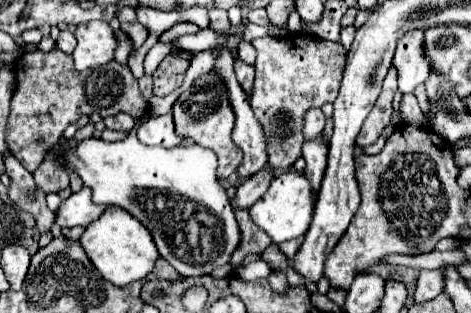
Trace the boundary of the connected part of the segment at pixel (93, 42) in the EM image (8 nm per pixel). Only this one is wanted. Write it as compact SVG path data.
M90 20L88 24L80 24L74 30L74 36L78 40L78 46L72 54L76 70L104 66L110 60L114 60L116 38L108 22Z

